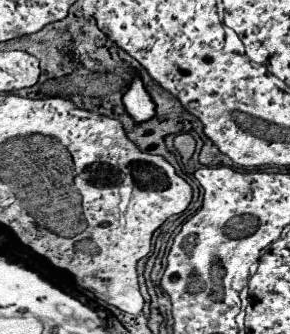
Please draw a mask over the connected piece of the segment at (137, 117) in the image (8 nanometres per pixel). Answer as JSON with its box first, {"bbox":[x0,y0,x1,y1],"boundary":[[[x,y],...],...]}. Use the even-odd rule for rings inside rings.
{"bbox":[122,71,156,125],"boundary":[[[132,71],[132,79],[128,83],[126,93],[122,95],[122,103],[124,103],[126,113],[130,115],[130,119],[136,125],[140,125],[140,123],[144,123],[156,115],[156,105],[154,105],[150,93],[146,91],[138,71]]]}

